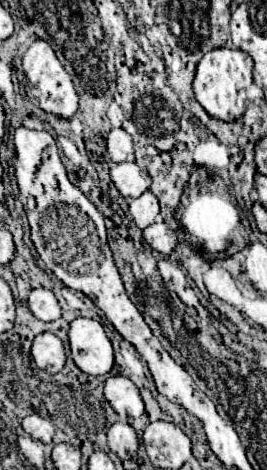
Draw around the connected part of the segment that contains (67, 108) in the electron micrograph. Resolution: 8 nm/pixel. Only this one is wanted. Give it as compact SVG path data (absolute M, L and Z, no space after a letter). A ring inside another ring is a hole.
M35 40L23 56L23 74L27 78L27 96L31 102L37 102L41 110L59 116L63 120L71 120L77 112L77 94L71 82L71 76L65 72L61 62L55 58L55 52L45 40Z

